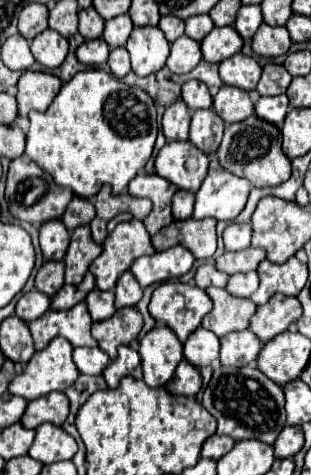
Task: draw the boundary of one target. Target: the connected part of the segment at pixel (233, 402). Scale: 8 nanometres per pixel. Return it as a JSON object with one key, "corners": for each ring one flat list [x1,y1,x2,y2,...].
{"corners":[[219,367,213,371,213,377,203,393,203,407,217,419,217,433,229,435,235,441,241,439,259,439,263,443,273,443,281,429,285,427,285,395,279,385,269,381,257,367]]}

